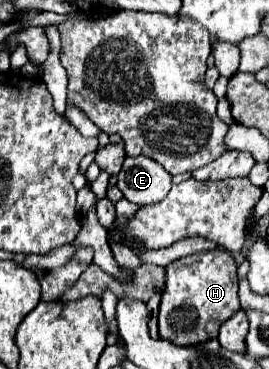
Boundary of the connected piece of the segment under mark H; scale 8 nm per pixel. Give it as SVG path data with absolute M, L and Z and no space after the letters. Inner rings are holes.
M215 249L181 257L167 267L167 283L159 307L159 339L181 347L199 345L207 339L215 339L219 327L239 309L237 265L227 251Z

